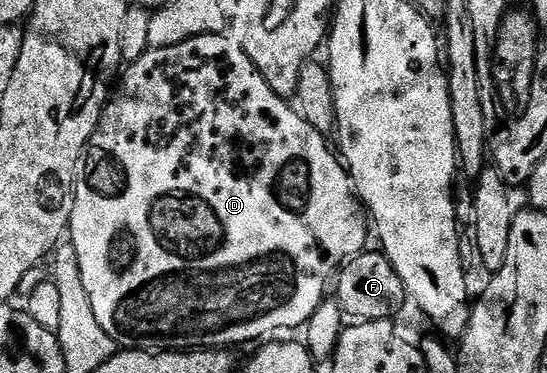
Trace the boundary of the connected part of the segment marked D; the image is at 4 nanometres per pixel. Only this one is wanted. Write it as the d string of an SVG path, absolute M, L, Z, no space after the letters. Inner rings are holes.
M210 33L173 47L148 48L141 59L130 62L126 69L122 74L123 82L122 77L118 82L119 94L108 100L95 134L87 142L85 160L75 174L75 202L69 226L69 243L77 251L77 263L81 263L81 283L85 283L85 295L89 295L89 307L93 307L97 323L101 323L101 331L112 337L119 347L139 347L144 344L142 341L148 341L159 351L198 351L226 350L231 347L227 345L243 345L246 341L258 342L270 338L278 334L275 333L278 329L306 326L313 311L317 311L325 299L326 293L323 292L327 284L329 289L337 270L352 257L364 252L366 245L363 244L367 241L364 214L350 172L333 149L331 154L328 138L309 127L298 109L271 90L257 67L253 67L249 55L245 55L239 46L238 40L230 35ZM119 229L131 229L131 233L135 233L135 241L139 241L139 261L131 265L131 273L115 273L115 269L111 269L111 261L107 261L107 241L111 241Z

